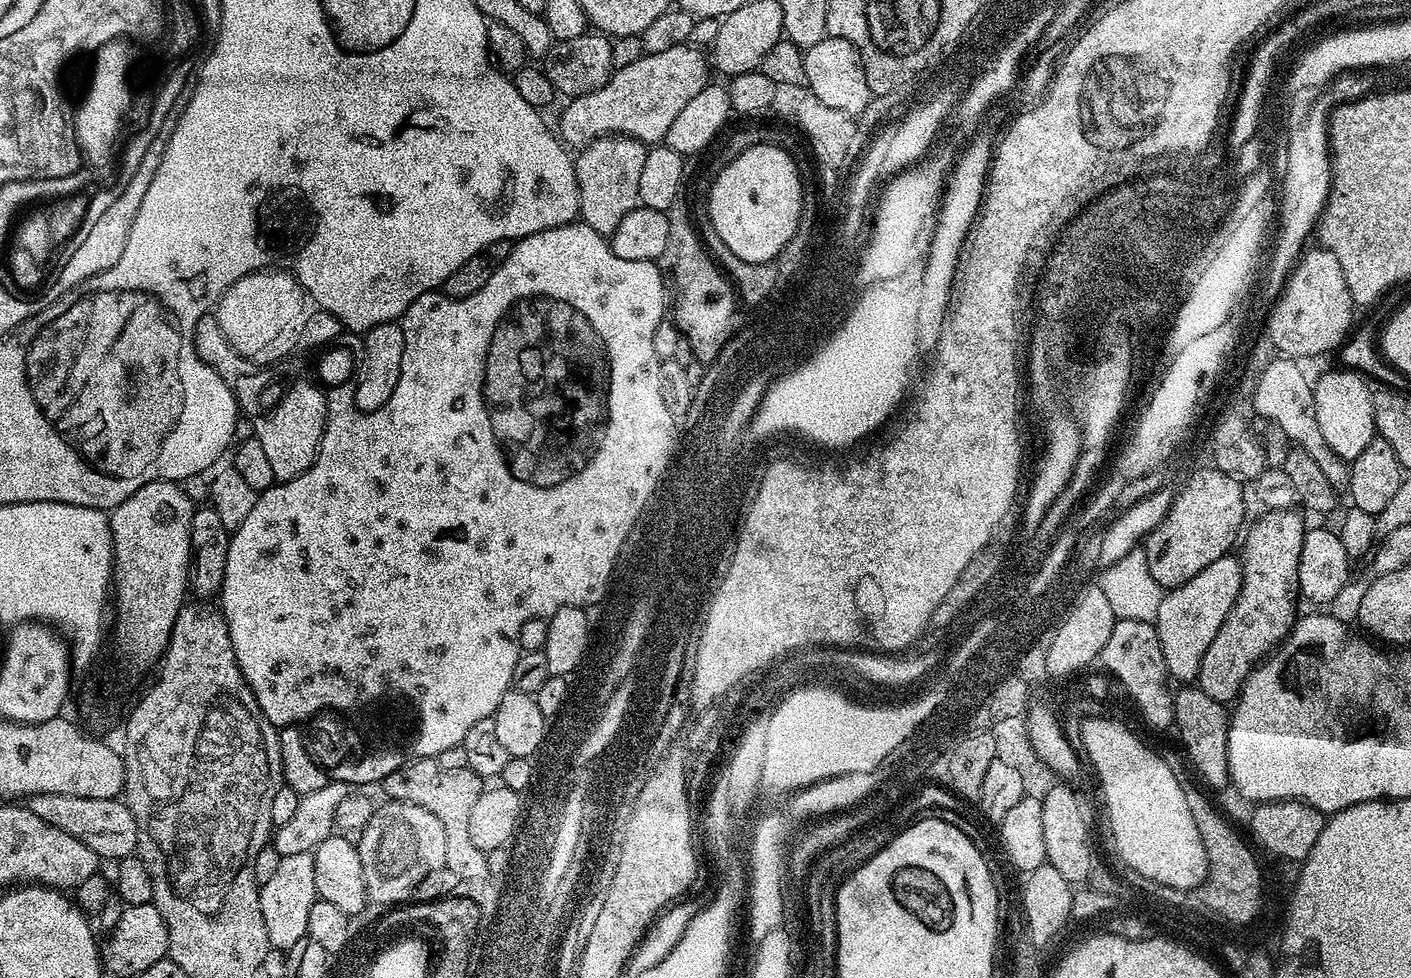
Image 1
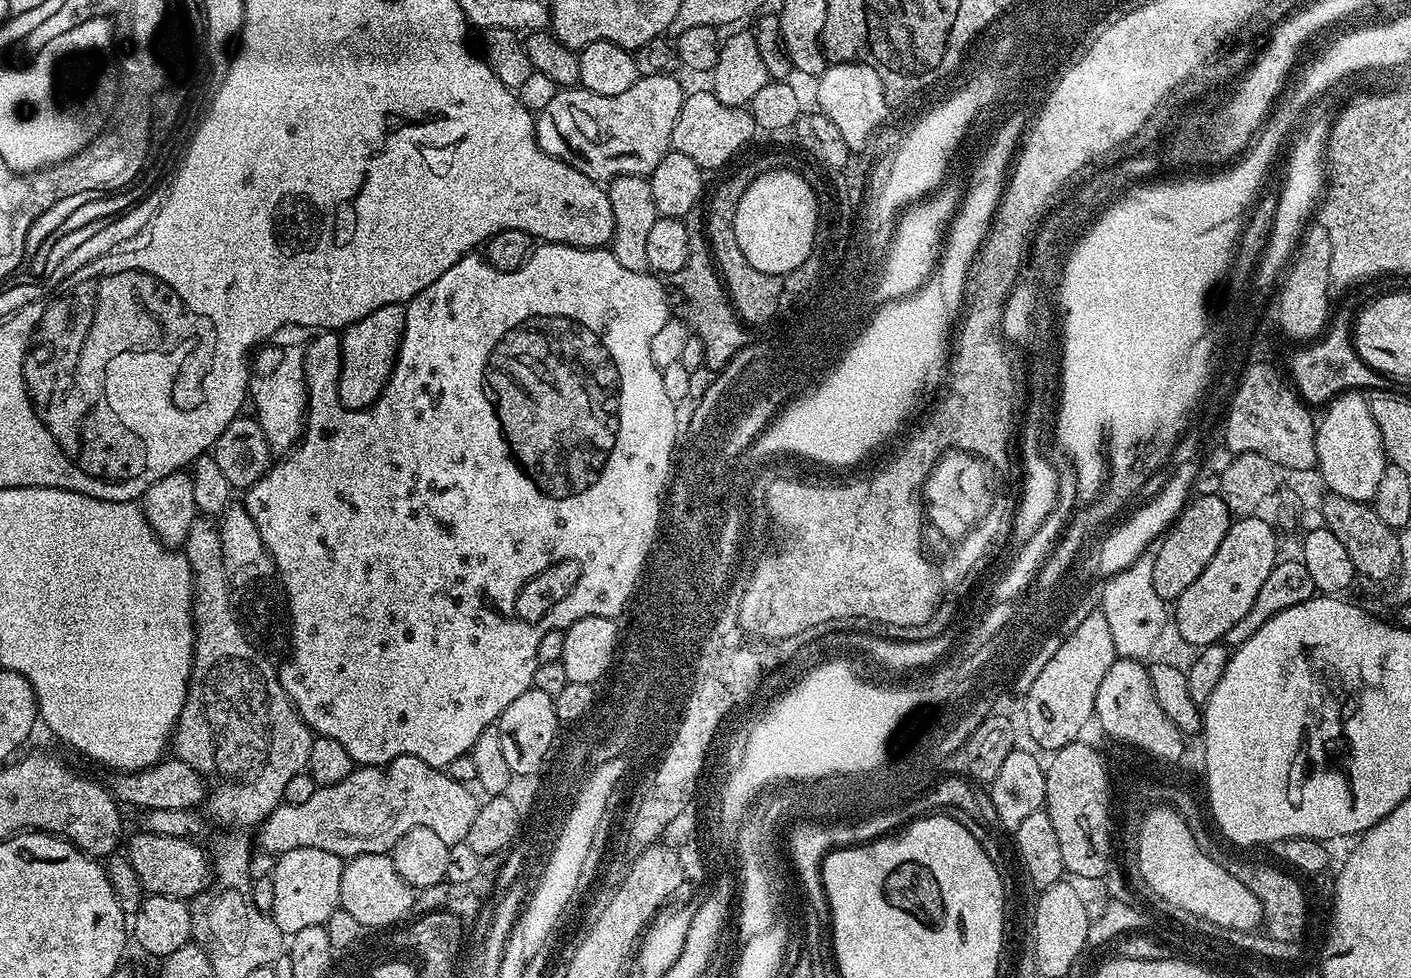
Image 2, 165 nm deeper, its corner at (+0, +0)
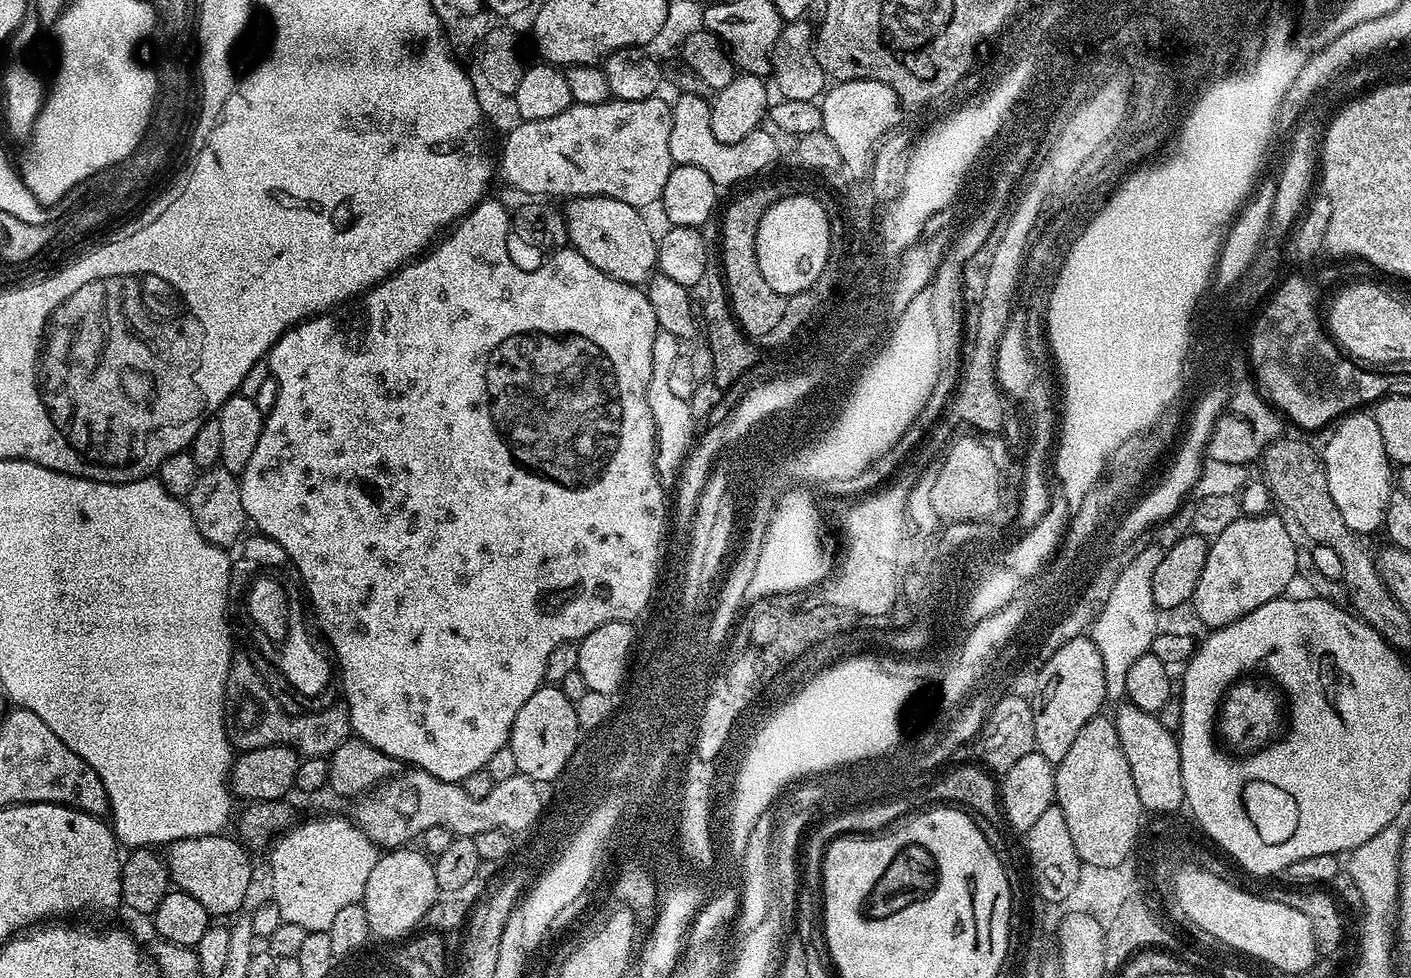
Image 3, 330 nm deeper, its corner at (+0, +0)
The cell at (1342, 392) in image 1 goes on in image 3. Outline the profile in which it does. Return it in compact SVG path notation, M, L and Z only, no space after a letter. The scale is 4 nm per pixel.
M1368 410L1350 412L1331 432L1332 437L1322 447L1330 498L1334 498L1334 506L1342 510L1342 519L1349 530L1357 534L1379 533L1384 526L1388 498L1394 491L1394 468L1386 454L1386 446L1382 446L1375 415Z

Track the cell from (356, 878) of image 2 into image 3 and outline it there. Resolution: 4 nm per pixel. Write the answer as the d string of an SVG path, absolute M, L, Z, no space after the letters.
M405 846L385 851L377 859L374 870L370 870L370 878L366 878L362 901L366 918L372 921L371 928L383 932L394 942L415 933L421 927L426 910L430 910L438 898L433 861L423 851L415 852L414 849Z

